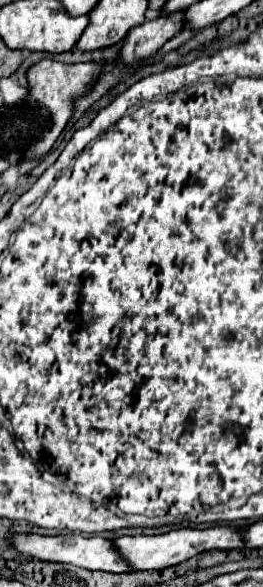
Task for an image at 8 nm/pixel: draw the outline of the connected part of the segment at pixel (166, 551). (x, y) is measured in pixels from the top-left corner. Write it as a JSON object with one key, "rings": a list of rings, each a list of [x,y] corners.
{"rings":[[[210,527],[210,529],[174,529],[164,535],[140,535],[140,537],[120,537],[114,541],[120,549],[120,555],[134,567],[142,571],[162,571],[168,567],[174,567],[178,563],[188,561],[190,557],[204,553],[204,551],[232,551],[232,549],[244,549],[242,541],[242,529],[236,527]]]}

